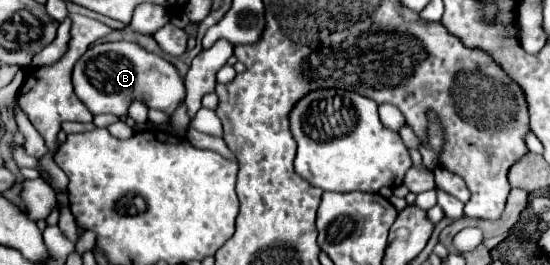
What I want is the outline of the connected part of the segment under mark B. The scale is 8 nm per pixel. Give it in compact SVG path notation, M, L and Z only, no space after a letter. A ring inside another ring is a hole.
M124 40L88 48L74 66L72 82L76 96L92 114L116 114L118 118L128 112L132 100L142 100L148 108L158 108L170 114L186 96L184 80L168 60Z

